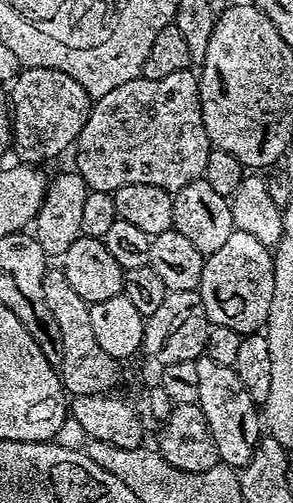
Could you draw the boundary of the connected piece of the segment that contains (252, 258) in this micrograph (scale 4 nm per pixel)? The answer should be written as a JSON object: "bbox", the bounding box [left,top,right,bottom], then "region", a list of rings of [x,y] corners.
{"bbox":[200,229,275,335],"region":[[[234,229],[230,237],[215,253],[204,256],[202,279],[200,283],[203,309],[207,309],[207,317],[212,325],[227,325],[227,329],[235,329],[240,335],[252,335],[260,332],[269,321],[271,313],[271,297],[275,293],[275,269],[273,268],[273,251],[263,245],[263,241],[251,237],[251,233],[243,233]]]}

